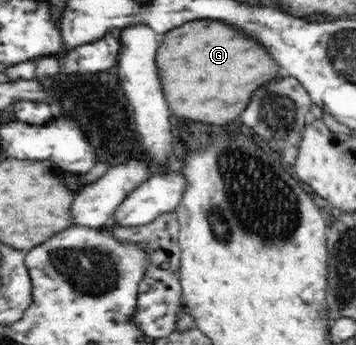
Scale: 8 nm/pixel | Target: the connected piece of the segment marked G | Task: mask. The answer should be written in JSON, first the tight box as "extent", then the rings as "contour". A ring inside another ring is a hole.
{"extent":[156,19,280,125],"contour":[[[206,19],[180,25],[178,29],[172,29],[172,31],[166,33],[166,39],[164,39],[164,43],[162,43],[162,47],[158,49],[158,55],[156,55],[156,65],[160,67],[160,77],[162,77],[166,101],[170,105],[170,109],[174,111],[174,115],[195,122],[202,121],[205,125],[224,125],[224,123],[236,119],[246,109],[246,105],[250,103],[250,97],[252,97],[254,89],[258,89],[258,85],[264,85],[266,81],[272,81],[274,77],[278,77],[280,69],[278,69],[278,65],[274,61],[270,61],[270,53],[266,53],[266,49],[262,49],[262,45],[254,45],[254,41],[250,41],[250,37],[234,39],[234,35],[236,35],[236,29],[230,29],[230,25],[222,25],[222,21],[206,21]]]}

